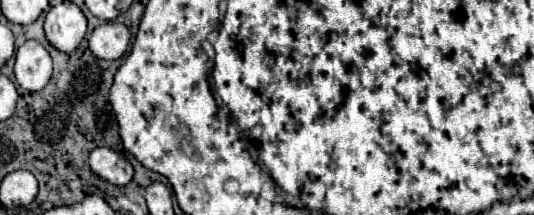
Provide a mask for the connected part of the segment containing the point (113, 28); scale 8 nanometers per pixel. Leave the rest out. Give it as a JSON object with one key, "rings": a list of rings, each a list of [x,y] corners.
{"rings":[[[103,22],[89,38],[89,50],[101,60],[117,60],[127,52],[131,34],[127,26],[117,22]]]}

